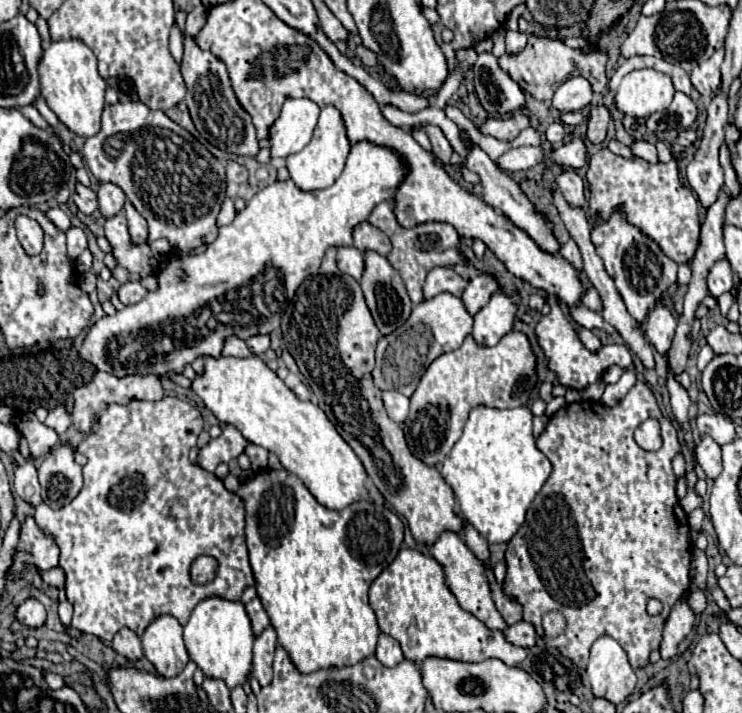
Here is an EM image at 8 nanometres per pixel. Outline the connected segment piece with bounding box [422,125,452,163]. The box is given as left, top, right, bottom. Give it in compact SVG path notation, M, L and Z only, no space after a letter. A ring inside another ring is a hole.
M422 125L426 129L426 135L430 137L432 141L432 149L436 153L436 157L442 161L442 163L448 163L450 161L450 155L452 155L452 145L448 143L448 139L444 137L442 129L436 127L436 125Z

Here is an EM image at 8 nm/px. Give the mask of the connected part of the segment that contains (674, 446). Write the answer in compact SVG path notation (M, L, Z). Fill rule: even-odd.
M636 383L628 395L614 407L606 407L602 405L600 401L578 401L578 403L570 403L570 405L564 405L558 413L554 413L550 417L550 423L548 427L544 429L544 433L536 439L536 447L550 459L552 463L552 473L548 477L548 481L544 483L544 487L540 489L540 493L536 495L532 507L528 509L526 513L526 521L524 525L518 529L518 533L508 541L508 549L506 549L506 565L508 565L508 573L506 573L506 579L504 579L504 591L514 597L522 607L524 607L524 621L530 621L538 635L546 641L546 645L554 645L564 657L572 659L576 667L586 667L588 663L588 651L592 647L592 643L602 637L602 635L610 635L614 637L622 647L624 651L628 653L628 661L632 665L632 669L638 669L638 667L644 667L648 665L648 657L654 649L660 647L662 643L662 629L666 625L666 617L670 615L672 607L676 605L676 601L690 589L690 565L692 565L692 541L690 541L690 527L688 527L688 519L686 519L686 513L684 509L680 507L678 503L678 497L676 497L676 475L672 471L672 457L680 451L680 443L678 443L678 435L676 435L676 429L672 425L670 419L666 419L662 415L662 411L658 409L658 403L650 391L650 387L646 383ZM648 417L654 417L658 419L660 423L660 429L662 429L662 449L658 451L644 451L642 447L636 445L634 441L634 431L636 427L646 421ZM648 599L658 599L662 603L662 613L658 615L648 615L646 611L646 603ZM550 611L558 611L564 615L566 619L566 629L562 635L558 637L548 637L542 629L542 617Z

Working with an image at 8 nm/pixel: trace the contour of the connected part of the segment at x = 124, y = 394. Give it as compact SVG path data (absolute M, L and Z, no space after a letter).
M96 371L96 375L80 385L76 391L74 391L74 409L72 409L72 423L78 431L82 433L90 433L96 417L106 409L108 403L120 403L120 405L126 405L128 401L132 399L146 399L146 401L158 401L164 397L164 389L158 381L156 375L148 373L148 375L126 375L126 377L116 377L114 373L102 373L102 371Z

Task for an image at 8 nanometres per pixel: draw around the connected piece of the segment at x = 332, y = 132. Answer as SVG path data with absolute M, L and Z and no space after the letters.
M326 105L320 111L320 119L318 119L318 125L314 129L314 135L312 135L310 143L302 151L290 155L286 159L286 167L290 171L292 181L302 191L324 189L324 187L330 187L336 181L336 177L342 173L348 153L350 153L350 141L346 137L346 127L344 127L342 115L338 113L338 109L334 105Z

